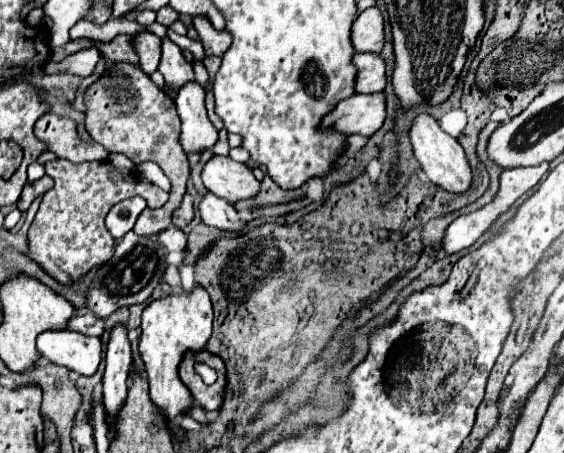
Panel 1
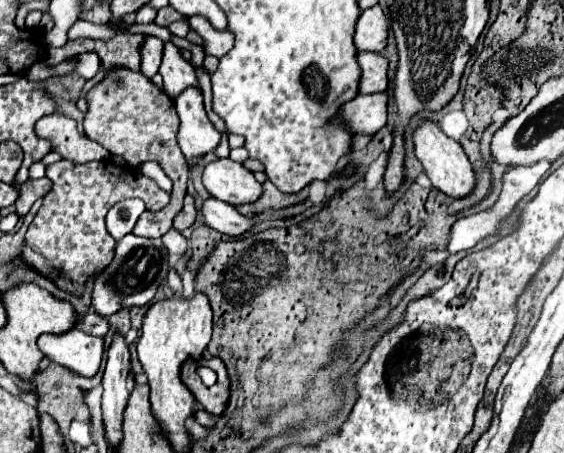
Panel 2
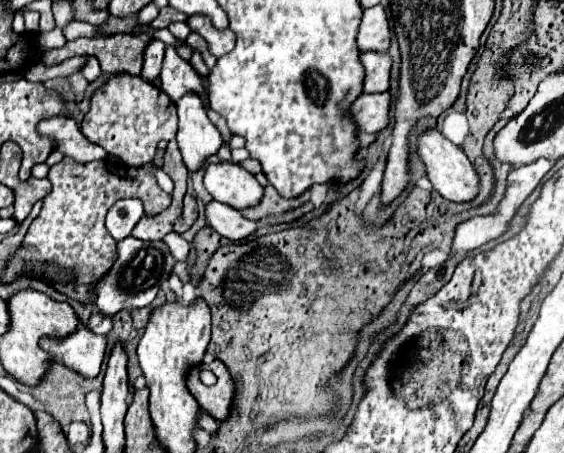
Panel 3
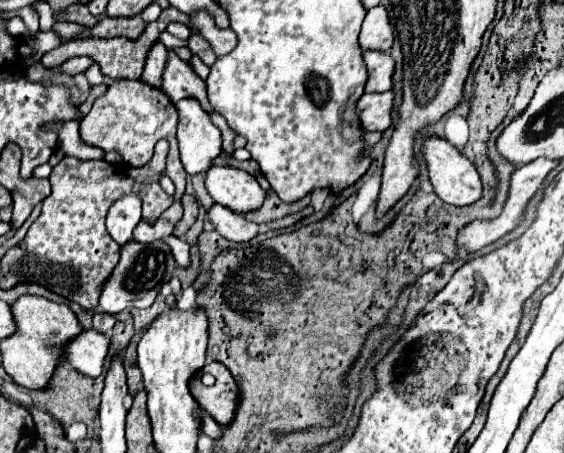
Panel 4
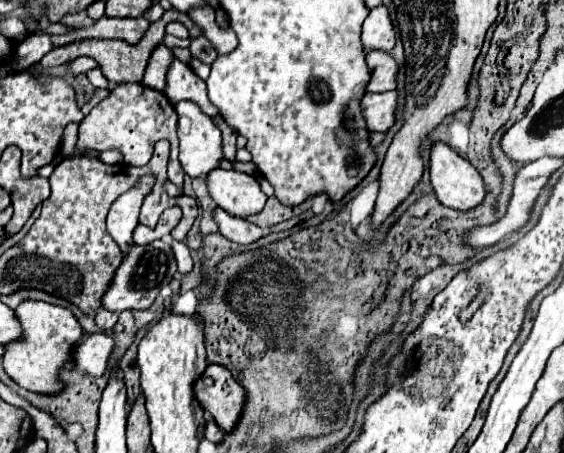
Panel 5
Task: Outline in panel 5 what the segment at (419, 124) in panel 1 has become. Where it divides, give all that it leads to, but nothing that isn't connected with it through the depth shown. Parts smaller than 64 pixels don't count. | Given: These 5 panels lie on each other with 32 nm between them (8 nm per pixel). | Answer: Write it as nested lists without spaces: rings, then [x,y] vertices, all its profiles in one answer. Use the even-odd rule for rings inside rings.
[[[434,144],[432,152],[430,152],[430,180],[436,192],[436,198],[440,200],[442,206],[452,208],[456,212],[468,212],[472,208],[476,208],[478,204],[482,204],[484,196],[486,196],[486,188],[484,188],[484,180],[478,174],[478,170],[462,156],[458,156],[450,146],[446,144]]]

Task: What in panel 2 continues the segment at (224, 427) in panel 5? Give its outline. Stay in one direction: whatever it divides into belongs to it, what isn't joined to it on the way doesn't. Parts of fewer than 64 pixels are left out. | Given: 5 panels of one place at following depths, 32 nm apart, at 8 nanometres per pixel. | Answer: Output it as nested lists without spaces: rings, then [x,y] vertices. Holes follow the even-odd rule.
[[[212,358],[212,360],[204,360],[202,362],[204,366],[212,368],[218,376],[218,382],[214,386],[204,386],[198,372],[196,372],[196,364],[192,360],[188,360],[184,364],[184,370],[182,370],[182,378],[184,378],[184,384],[188,386],[188,390],[192,392],[192,396],[196,398],[196,402],[210,414],[214,416],[222,416],[224,410],[226,410],[226,404],[228,404],[228,398],[230,398],[230,378],[228,378],[228,372],[226,372],[226,366],[220,358]]]

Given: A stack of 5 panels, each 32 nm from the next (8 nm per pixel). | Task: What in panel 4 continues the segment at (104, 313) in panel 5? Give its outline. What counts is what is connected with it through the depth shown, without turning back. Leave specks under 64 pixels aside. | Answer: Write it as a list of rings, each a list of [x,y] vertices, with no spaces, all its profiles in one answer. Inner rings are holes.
[[[96,312],[94,314],[94,330],[98,332],[110,332],[116,324],[116,316],[108,312]]]

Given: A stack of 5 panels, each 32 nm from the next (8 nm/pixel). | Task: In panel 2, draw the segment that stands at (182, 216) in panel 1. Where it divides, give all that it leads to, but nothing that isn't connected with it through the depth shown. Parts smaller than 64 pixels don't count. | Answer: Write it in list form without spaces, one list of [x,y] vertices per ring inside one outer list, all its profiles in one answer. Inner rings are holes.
[[[186,194],[186,198],[184,198],[184,208],[182,208],[182,212],[176,216],[176,220],[174,220],[174,228],[176,228],[178,232],[182,232],[182,230],[190,228],[194,220],[196,220],[196,206],[194,206],[194,198]]]

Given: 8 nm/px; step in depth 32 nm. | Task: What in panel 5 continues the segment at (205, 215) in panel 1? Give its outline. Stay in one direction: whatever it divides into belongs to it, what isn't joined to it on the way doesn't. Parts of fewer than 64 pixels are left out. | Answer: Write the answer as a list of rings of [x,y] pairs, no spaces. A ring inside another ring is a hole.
[[[218,208],[214,212],[214,222],[218,224],[218,230],[222,236],[226,236],[228,240],[236,242],[236,244],[252,244],[260,238],[264,238],[264,230],[258,228],[256,224],[250,224],[242,218],[236,218],[236,216],[230,216],[226,214],[222,208]]]

